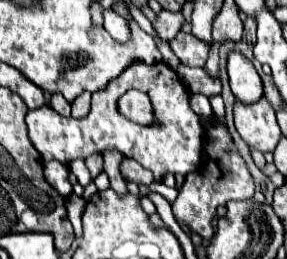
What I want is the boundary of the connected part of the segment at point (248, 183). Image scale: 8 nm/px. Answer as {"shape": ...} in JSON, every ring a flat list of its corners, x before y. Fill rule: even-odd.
{"shape":[[217,116,201,118,205,142,201,154,201,166,197,172,185,176,185,182,179,190,177,200,173,202,173,216,177,222,183,222,191,232,199,234,201,238,213,238,213,218,219,206,225,206,229,200,251,200,255,192,255,182,251,172,247,170,245,160,241,158,235,140,229,134,229,128]]}

